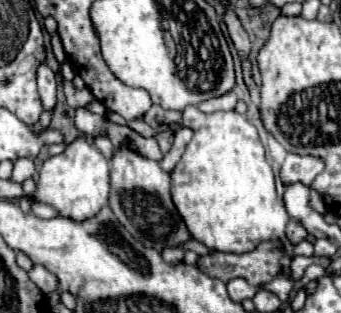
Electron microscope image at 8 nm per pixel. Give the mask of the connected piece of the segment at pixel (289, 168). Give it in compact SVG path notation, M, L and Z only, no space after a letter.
M287 154L283 168L281 168L281 180L287 182L303 182L311 186L315 176L323 172L325 162L317 156L301 156L301 154Z

